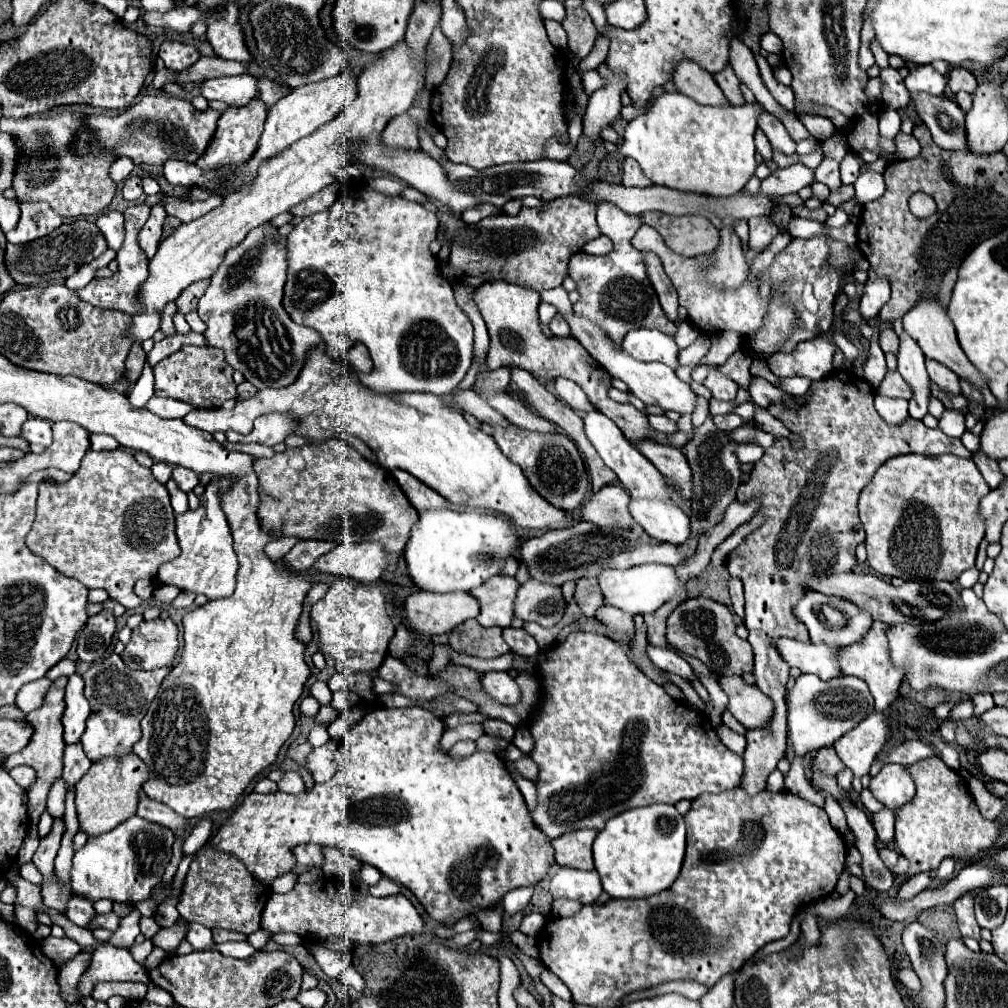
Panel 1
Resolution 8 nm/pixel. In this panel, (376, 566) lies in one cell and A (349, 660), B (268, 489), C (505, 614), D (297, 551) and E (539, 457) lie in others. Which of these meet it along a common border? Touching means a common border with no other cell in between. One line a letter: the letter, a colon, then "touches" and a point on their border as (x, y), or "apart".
A: touches (355, 580)
B: touches (365, 541)
C: apart
D: touches (322, 555)
E: apart

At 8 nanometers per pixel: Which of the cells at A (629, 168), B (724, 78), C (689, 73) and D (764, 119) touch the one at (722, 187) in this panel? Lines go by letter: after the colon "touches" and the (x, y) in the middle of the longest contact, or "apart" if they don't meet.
A: touches (640, 167)
B: touches (737, 105)
C: touches (701, 103)
D: touches (757, 117)

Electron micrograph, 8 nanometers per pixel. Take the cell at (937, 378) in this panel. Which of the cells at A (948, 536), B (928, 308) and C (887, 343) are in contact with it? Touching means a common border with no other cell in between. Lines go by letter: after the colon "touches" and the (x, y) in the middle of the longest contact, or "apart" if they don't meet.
A: apart
B: touches (944, 365)
C: apart

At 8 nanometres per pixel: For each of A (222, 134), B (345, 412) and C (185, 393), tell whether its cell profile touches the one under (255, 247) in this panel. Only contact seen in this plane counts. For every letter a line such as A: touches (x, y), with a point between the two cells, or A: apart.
A: apart
B: touches (298, 374)
C: touches (224, 355)

